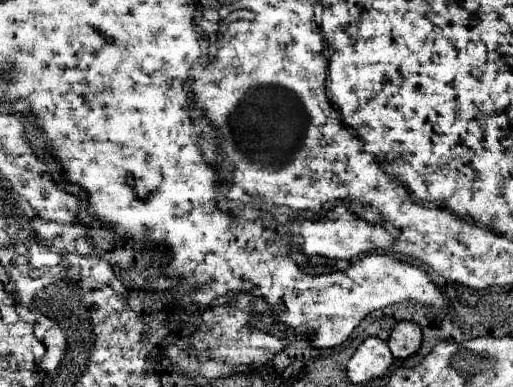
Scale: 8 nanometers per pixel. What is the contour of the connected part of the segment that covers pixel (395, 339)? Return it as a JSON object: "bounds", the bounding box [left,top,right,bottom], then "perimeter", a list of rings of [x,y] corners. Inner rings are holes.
{"bounds":[388,320,422,358],"perimeter":[[[400,320],[390,334],[388,346],[394,354],[394,358],[408,358],[410,354],[418,352],[422,344],[422,330],[416,322],[408,322],[408,320]]]}

